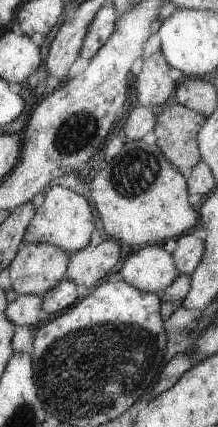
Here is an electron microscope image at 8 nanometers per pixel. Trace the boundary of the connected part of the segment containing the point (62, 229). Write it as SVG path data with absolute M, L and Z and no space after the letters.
M60 185L53 186L39 198L34 220L31 220L30 227L27 228L24 242L51 244L72 253L82 250L89 245L91 232L97 228L91 210L93 208L82 195Z

